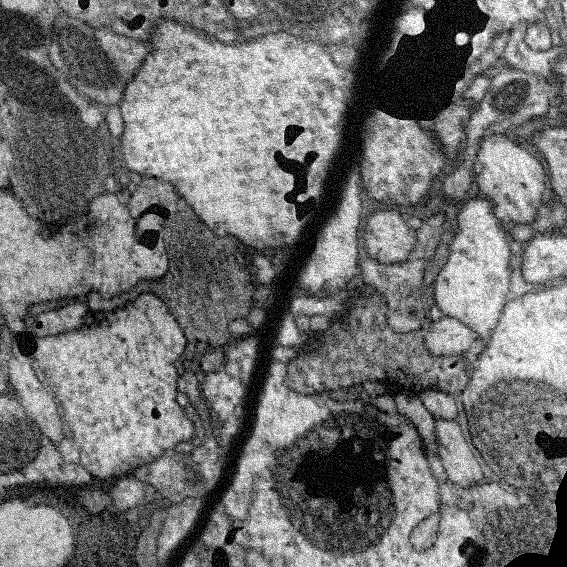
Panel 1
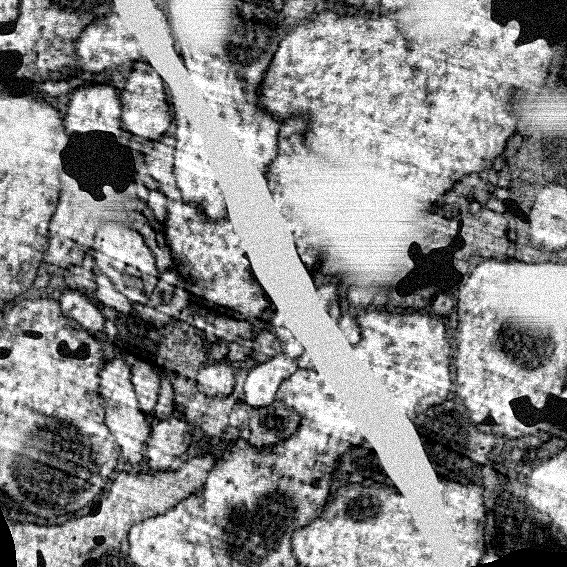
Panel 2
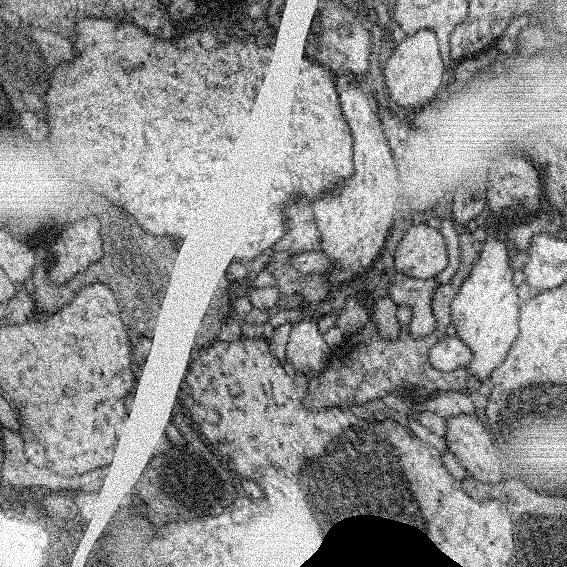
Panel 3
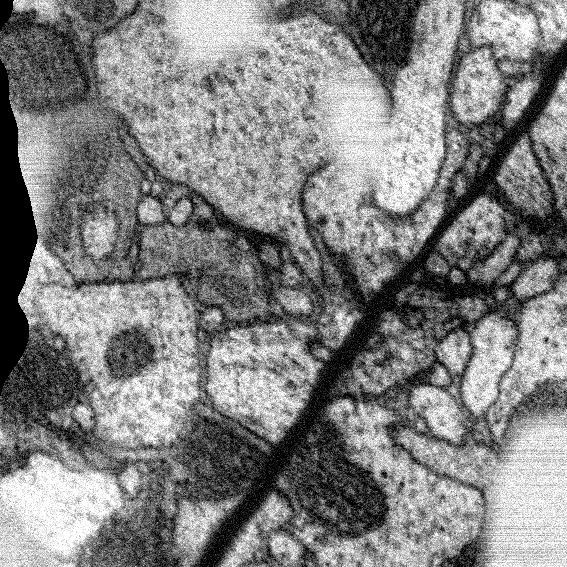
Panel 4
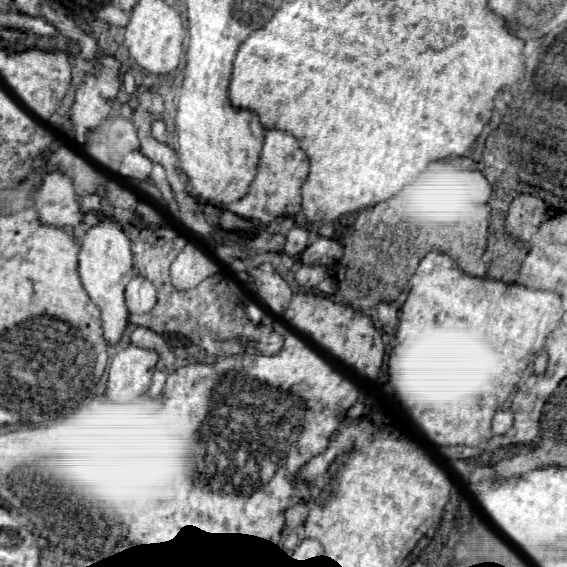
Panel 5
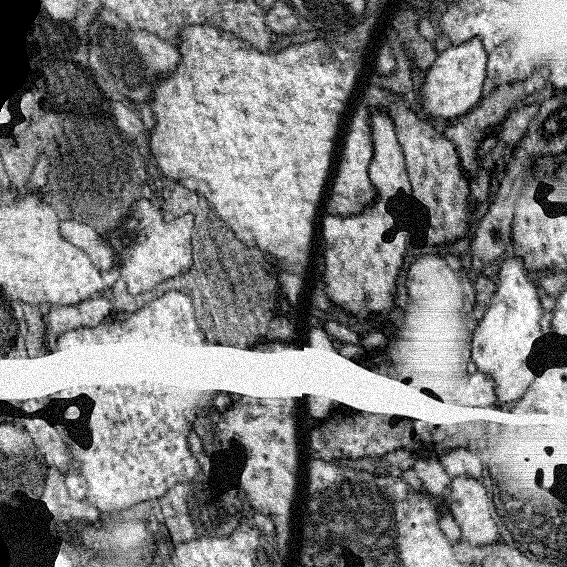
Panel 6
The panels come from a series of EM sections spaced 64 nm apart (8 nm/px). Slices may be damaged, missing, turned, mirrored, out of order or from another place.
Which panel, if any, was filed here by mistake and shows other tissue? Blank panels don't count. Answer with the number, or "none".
none

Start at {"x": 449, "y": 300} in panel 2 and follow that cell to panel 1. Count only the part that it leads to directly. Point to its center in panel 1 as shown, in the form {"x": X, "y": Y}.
{"x": 214, "y": 361}

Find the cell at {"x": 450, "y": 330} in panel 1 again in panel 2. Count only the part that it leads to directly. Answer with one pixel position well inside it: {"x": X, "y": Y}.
{"x": 146, "y": 382}

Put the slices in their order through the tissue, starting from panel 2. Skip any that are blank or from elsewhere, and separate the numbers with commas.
2, 4, 5, 3, 6, 1

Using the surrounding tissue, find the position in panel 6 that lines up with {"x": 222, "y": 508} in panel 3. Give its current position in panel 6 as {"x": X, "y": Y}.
{"x": 231, "y": 534}

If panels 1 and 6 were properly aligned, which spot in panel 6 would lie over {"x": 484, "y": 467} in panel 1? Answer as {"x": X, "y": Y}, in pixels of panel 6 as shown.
{"x": 509, "y": 536}

